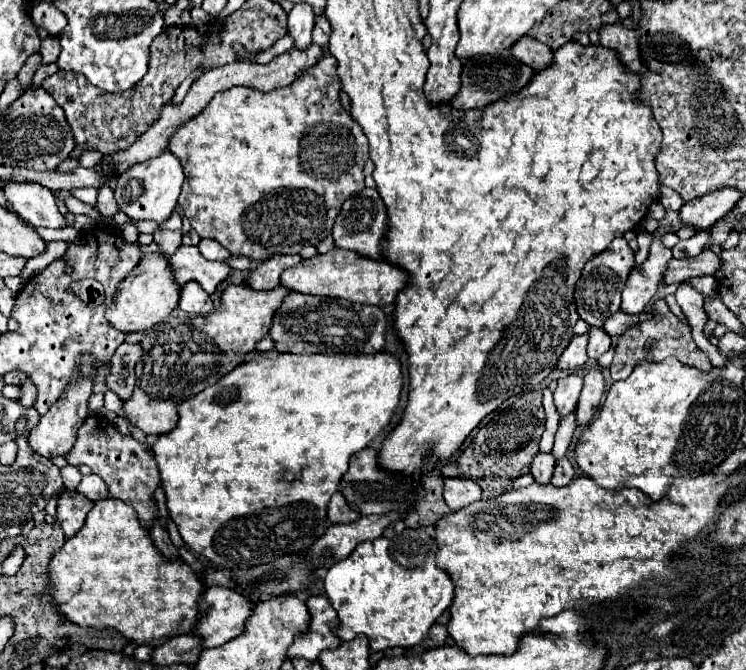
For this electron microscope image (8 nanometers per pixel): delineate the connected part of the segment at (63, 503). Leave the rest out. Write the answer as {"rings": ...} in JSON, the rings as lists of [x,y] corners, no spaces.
{"rings":[[[70,490],[64,492],[62,500],[58,500],[56,522],[62,526],[66,538],[72,538],[84,526],[86,514],[90,512],[92,506],[94,506],[94,502],[88,500],[84,494],[70,492]]]}

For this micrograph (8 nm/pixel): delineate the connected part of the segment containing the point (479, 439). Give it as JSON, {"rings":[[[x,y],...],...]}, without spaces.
{"rings":[[[534,390],[522,396],[514,396],[506,400],[496,412],[492,412],[486,426],[478,428],[478,432],[474,434],[472,444],[466,450],[462,450],[462,454],[458,454],[452,462],[444,464],[442,474],[470,478],[476,484],[480,484],[484,498],[496,498],[498,494],[504,492],[510,478],[530,472],[530,462],[538,454],[538,442],[542,432],[544,432],[542,394]]]}

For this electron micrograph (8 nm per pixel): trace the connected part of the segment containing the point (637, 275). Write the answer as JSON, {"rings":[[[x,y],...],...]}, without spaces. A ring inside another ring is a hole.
{"rings":[[[654,240],[651,245],[648,258],[640,266],[632,268],[622,290],[622,310],[628,314],[640,314],[646,308],[664,278],[668,262],[672,260],[672,250],[660,240]]]}

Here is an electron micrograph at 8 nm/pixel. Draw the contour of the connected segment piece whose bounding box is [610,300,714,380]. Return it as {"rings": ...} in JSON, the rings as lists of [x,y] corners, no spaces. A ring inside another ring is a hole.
{"rings":[[[656,300],[654,308],[652,308],[652,318],[646,322],[636,324],[634,328],[630,328],[628,332],[624,332],[624,336],[618,338],[616,344],[616,354],[614,354],[614,362],[610,368],[612,380],[624,380],[632,368],[636,366],[636,362],[640,360],[650,360],[650,362],[662,362],[668,356],[676,356],[680,362],[700,368],[704,372],[710,372],[714,366],[710,364],[708,356],[696,346],[696,342],[692,340],[690,328],[686,322],[682,322],[680,318],[676,318],[670,310],[668,304],[664,300]]]}

